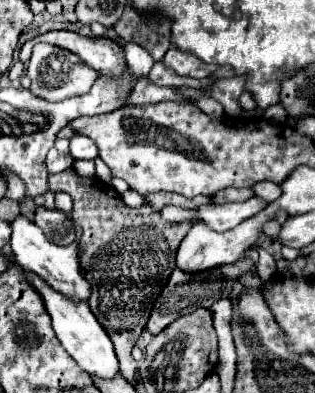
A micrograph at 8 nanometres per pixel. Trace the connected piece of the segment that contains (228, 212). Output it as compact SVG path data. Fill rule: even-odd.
M259 196L249 198L247 202L239 204L211 204L211 206L201 206L197 208L197 214L201 220L215 232L227 232L241 224L245 218L257 216L261 210L265 210L269 202L261 200Z

